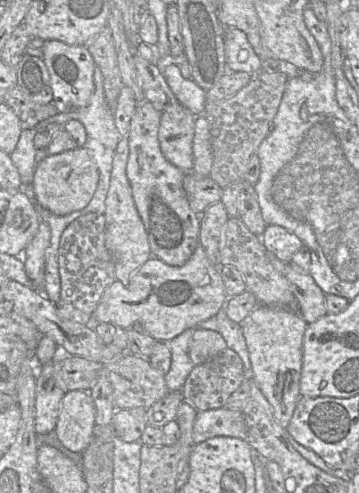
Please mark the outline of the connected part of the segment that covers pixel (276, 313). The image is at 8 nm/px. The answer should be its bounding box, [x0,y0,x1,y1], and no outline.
[240,305,308,429]

